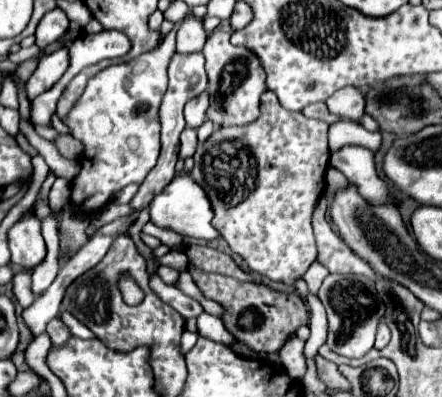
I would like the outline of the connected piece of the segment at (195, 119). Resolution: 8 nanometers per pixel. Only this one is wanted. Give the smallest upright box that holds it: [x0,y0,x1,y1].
[184,93,210,127]

